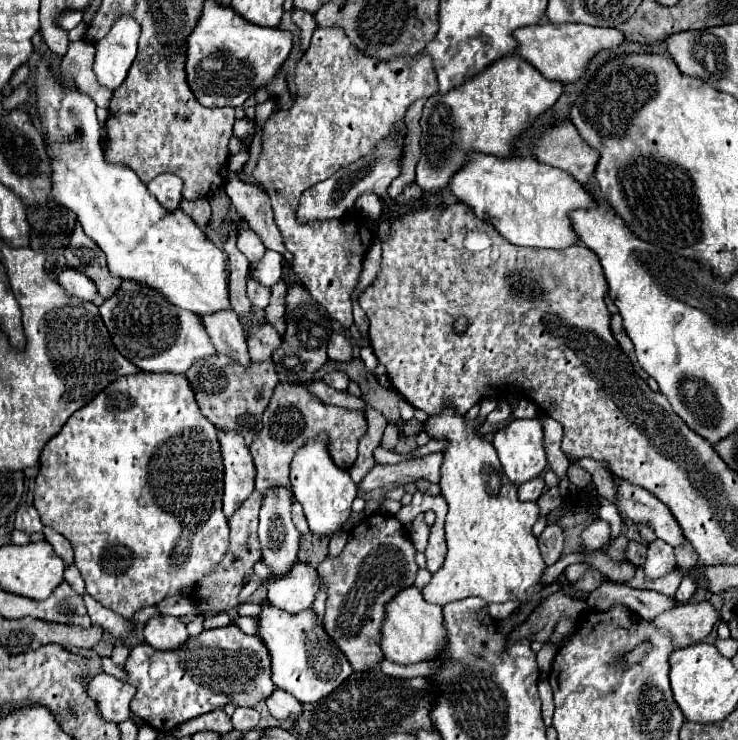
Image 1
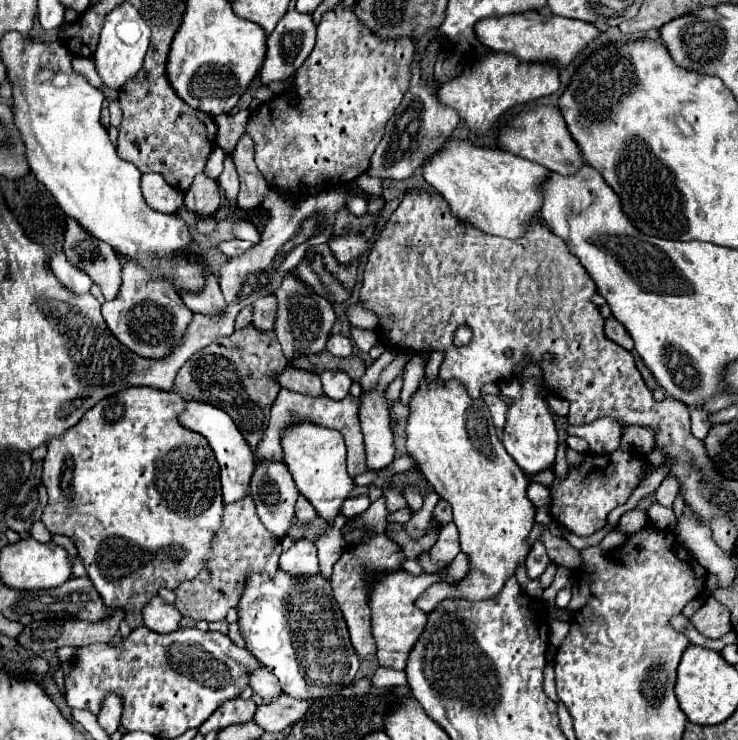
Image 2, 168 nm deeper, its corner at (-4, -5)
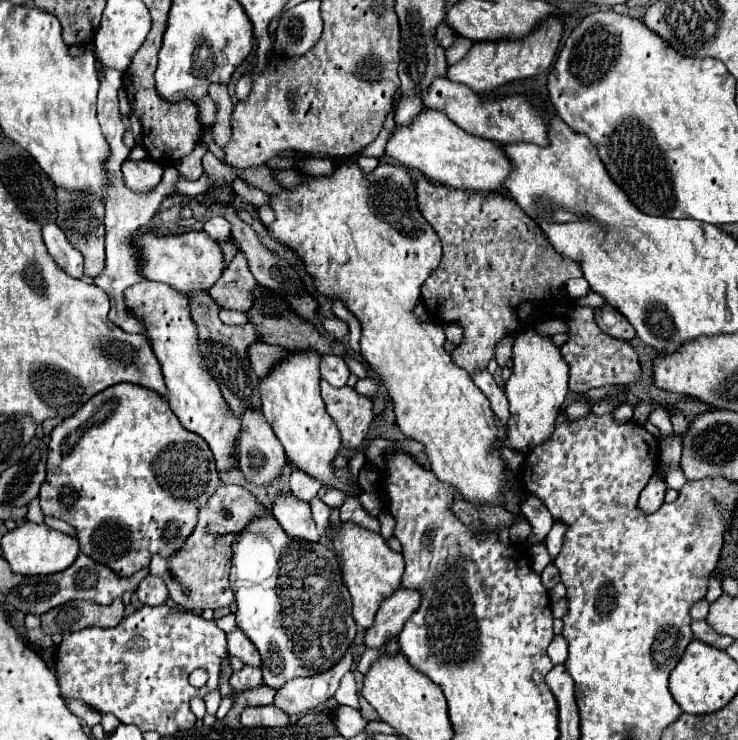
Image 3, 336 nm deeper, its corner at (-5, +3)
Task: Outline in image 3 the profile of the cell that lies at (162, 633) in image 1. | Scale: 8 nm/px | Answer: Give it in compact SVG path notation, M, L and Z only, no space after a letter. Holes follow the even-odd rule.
M149 574L149 576L139 584L137 596L139 596L141 604L161 606L161 604L167 602L169 592L167 592L167 586L163 584L163 580L159 580L157 576L151 576L151 574Z

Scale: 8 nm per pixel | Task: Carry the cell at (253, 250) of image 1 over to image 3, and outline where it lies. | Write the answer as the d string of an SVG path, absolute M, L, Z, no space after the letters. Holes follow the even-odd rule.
M211 218L205 222L203 230L215 238L217 242L225 242L231 238L231 224L225 220L225 218Z

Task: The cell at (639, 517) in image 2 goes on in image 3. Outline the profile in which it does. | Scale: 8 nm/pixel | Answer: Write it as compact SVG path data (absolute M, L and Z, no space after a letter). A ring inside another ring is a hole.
M653 478L641 492L639 496L639 502L637 506L641 508L641 512L645 514L653 514L659 510L659 506L663 504L663 498L665 498L665 490L667 490L667 484L659 478Z

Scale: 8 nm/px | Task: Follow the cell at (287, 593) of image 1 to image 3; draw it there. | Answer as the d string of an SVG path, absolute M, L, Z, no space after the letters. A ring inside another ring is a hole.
M279 496L273 506L273 516L283 526L287 536L307 542L317 542L319 534L311 518L311 508L307 502L297 500L295 496Z

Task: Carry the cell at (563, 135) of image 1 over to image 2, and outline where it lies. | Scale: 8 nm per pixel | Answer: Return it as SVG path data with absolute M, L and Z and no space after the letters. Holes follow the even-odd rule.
M536 106L532 110L522 110L520 114L516 114L508 126L504 126L500 130L500 136L496 140L498 148L508 150L512 154L518 154L522 158L528 158L532 162L542 164L548 170L554 170L558 174L570 174L576 172L584 160L582 154L578 152L578 144L572 140L570 132L566 130L564 118L558 112L556 106Z

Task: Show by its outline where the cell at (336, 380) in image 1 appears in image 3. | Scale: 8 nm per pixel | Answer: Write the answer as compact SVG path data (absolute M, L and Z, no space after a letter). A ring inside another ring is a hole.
M321 356L321 378L327 380L333 388L343 388L349 378L349 366L339 356Z

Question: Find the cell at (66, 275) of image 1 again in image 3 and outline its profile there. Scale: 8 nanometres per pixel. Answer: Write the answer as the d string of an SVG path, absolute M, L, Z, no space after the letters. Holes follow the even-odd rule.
M55 224L43 226L43 240L59 268L75 278L83 278L83 256L69 244L63 230Z

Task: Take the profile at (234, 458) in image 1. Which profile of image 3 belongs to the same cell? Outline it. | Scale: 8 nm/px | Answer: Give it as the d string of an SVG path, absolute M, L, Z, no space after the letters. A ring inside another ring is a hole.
M141 282L125 290L125 304L127 308L147 324L147 338L159 358L163 368L165 384L167 384L167 402L179 422L199 434L211 448L217 470L227 474L237 468L237 440L241 420L233 416L229 404L223 400L219 386L215 384L213 376L203 366L203 358L197 352L197 330L195 322L189 316L189 300L179 294L175 288L161 284L161 282Z

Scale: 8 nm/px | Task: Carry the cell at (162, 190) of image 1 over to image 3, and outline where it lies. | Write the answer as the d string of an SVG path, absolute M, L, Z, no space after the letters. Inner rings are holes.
M153 160L125 162L121 170L123 170L123 180L127 188L131 188L133 192L147 192L155 188L163 176L163 168Z

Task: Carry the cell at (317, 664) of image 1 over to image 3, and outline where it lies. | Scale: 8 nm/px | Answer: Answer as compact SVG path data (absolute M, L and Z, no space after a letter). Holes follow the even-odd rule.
M255 518L233 544L231 590L237 604L237 626L261 654L263 680L271 688L281 688L293 678L315 676L333 668L351 648L357 624L351 616L351 596L343 584L335 552L305 540L289 538L277 520Z

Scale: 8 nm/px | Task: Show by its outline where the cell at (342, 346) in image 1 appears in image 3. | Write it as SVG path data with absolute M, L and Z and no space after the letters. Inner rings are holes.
M339 318L325 320L323 326L325 326L325 330L327 330L335 340L343 340L345 334L347 334L347 324L345 324L343 320L339 320Z

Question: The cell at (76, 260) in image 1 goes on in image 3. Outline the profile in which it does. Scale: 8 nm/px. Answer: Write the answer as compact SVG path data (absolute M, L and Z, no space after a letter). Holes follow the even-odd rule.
M57 188L57 224L63 228L69 242L83 254L85 258L85 276L99 276L105 268L105 226L103 226L105 206L99 198L79 192L67 192Z

